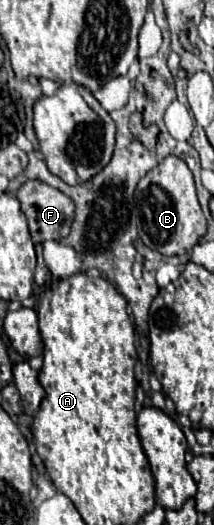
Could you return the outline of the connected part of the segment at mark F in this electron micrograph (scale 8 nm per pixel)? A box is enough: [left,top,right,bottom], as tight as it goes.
[16,180,76,244]

